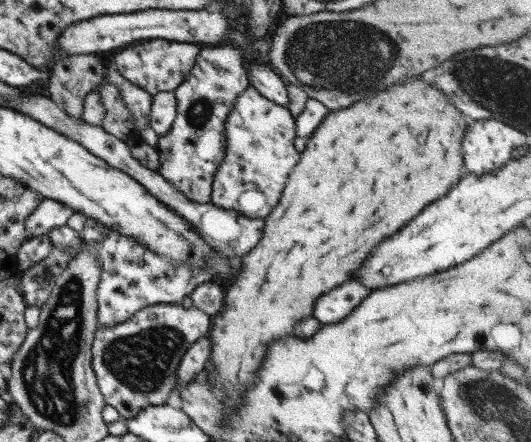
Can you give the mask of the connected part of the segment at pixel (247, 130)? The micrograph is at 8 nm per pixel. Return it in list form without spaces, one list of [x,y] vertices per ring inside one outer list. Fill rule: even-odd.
[[[250,85],[239,93],[226,117],[224,127],[225,153],[216,167],[210,188],[210,202],[215,207],[233,210],[248,218],[264,218],[277,203],[288,173],[297,163],[299,154],[293,145],[294,117],[285,106],[275,105],[257,93]]]

